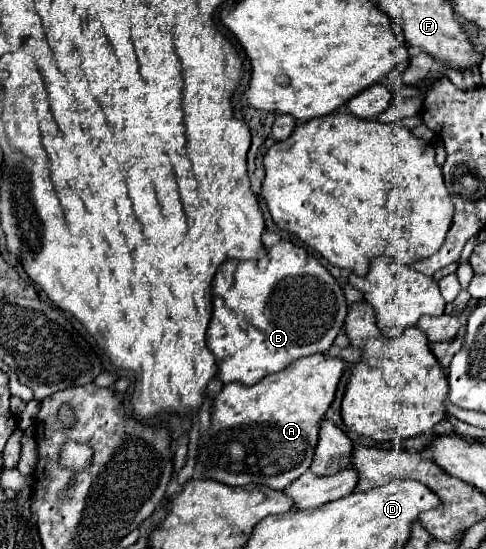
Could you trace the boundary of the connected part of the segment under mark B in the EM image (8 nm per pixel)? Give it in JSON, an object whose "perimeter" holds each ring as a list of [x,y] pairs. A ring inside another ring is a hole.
{"perimeter":[[[281,240],[267,248],[267,256],[261,260],[229,260],[213,280],[213,318],[207,330],[207,348],[215,354],[219,366],[217,378],[223,384],[241,382],[249,386],[267,374],[283,370],[301,356],[327,352],[343,328],[345,316],[347,300],[343,288],[313,254],[293,242]]]}

